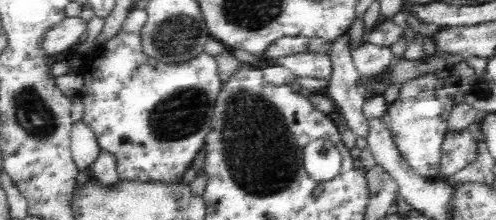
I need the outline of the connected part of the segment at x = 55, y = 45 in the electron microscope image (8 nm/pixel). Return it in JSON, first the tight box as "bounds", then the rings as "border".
{"bounds":[41,17,87,56],"border":[[[65,17],[63,22],[49,28],[41,38],[41,51],[53,56],[65,50],[72,50],[80,44],[81,34],[87,32],[87,21],[82,17]]]}

